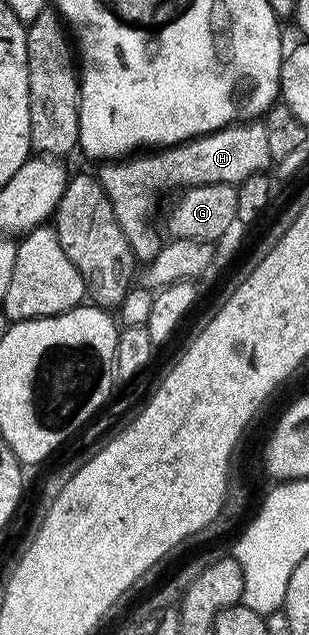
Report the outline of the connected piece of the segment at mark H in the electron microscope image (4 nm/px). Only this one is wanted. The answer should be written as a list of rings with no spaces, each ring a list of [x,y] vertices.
[[[247,119],[242,123],[226,125],[216,133],[206,133],[203,137],[195,137],[192,141],[182,141],[180,145],[160,147],[154,151],[139,151],[122,159],[109,161],[98,166],[97,176],[109,203],[113,203],[113,215],[117,215],[117,223],[121,231],[125,231],[125,239],[133,251],[136,262],[152,261],[157,255],[161,238],[155,234],[151,226],[151,215],[155,211],[155,196],[166,189],[182,191],[193,185],[212,185],[225,183],[238,186],[239,182],[249,179],[254,173],[261,173],[272,164],[269,153],[268,136],[264,122],[259,119]]]

